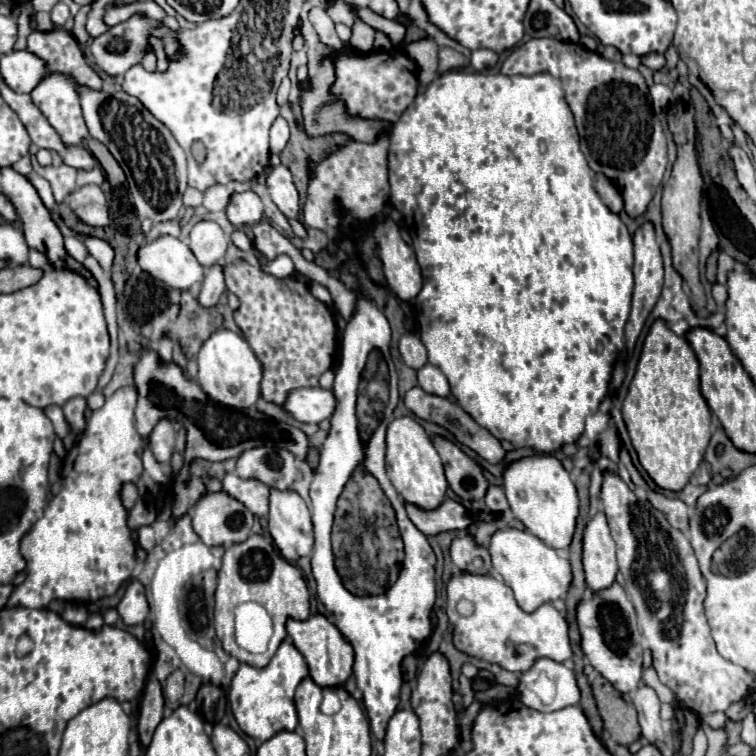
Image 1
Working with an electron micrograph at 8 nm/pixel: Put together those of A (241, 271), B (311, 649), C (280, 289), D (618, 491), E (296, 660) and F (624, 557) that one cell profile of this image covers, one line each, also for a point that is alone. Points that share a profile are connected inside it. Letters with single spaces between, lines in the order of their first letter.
A C
B
D F
E

